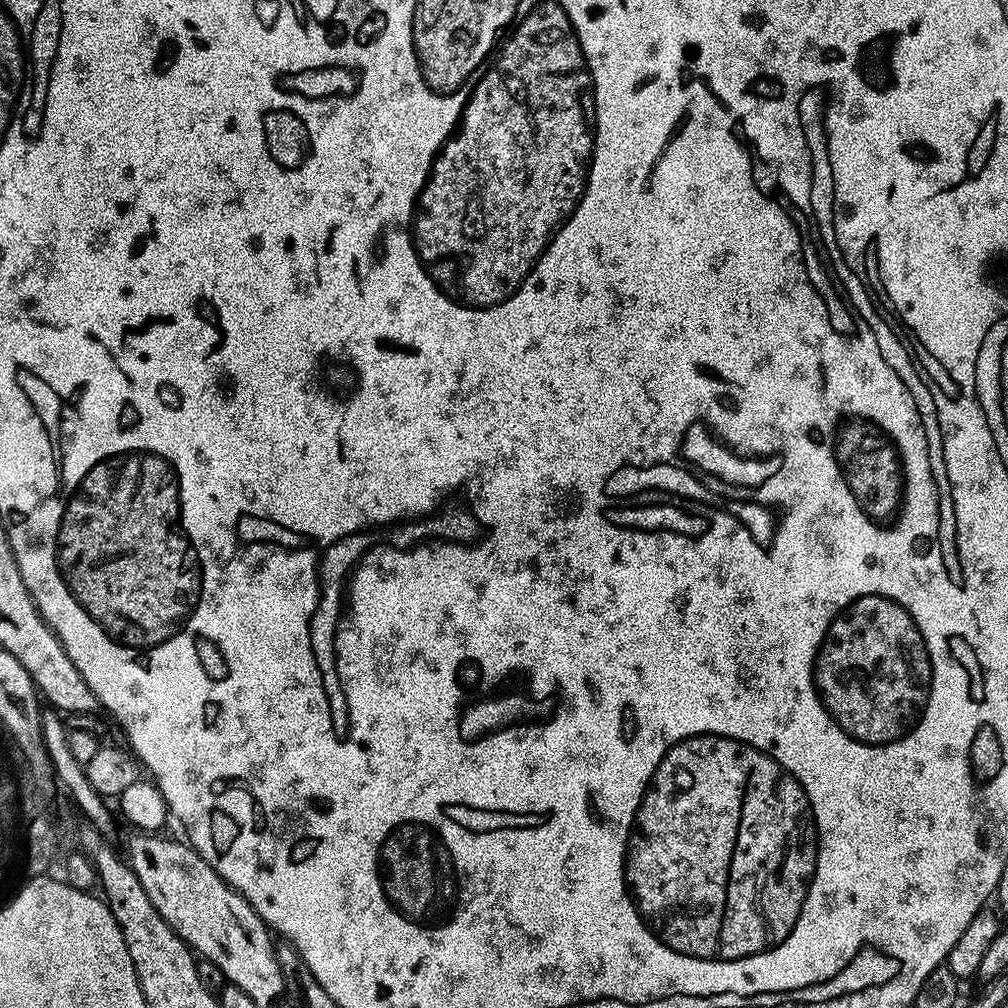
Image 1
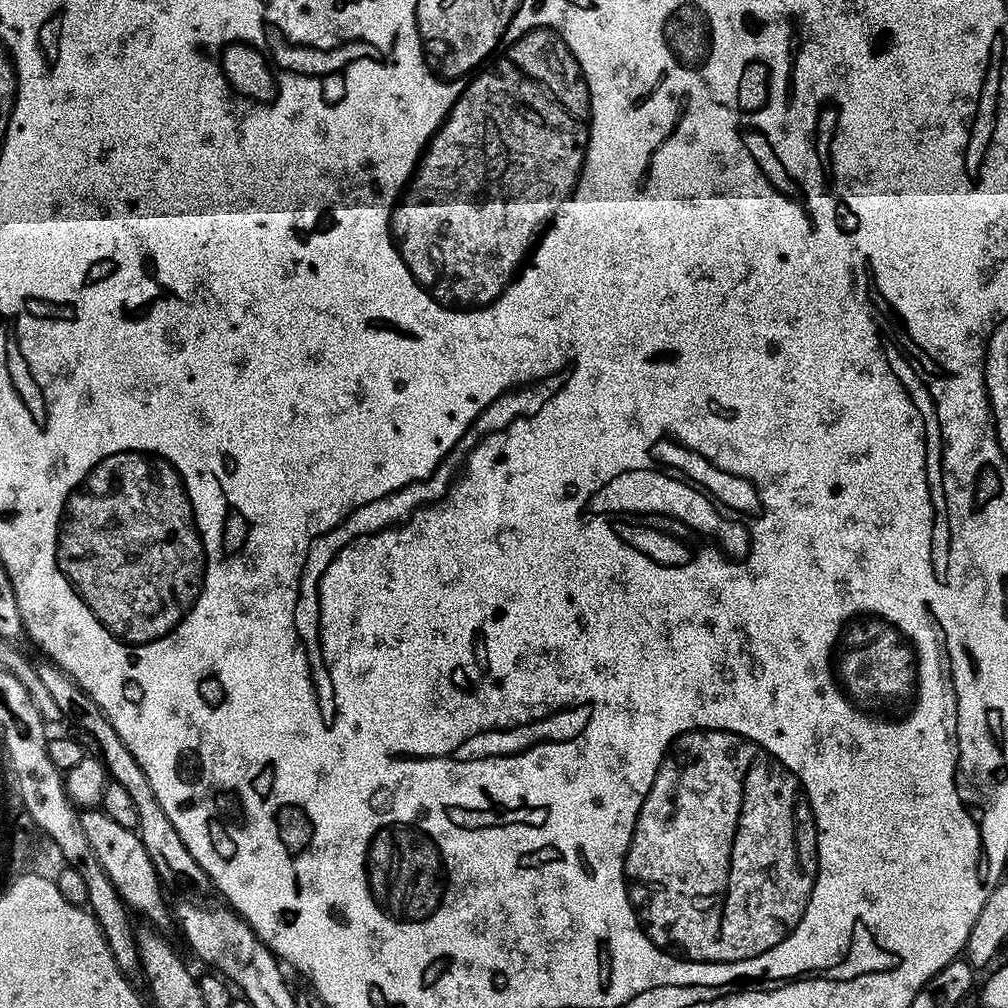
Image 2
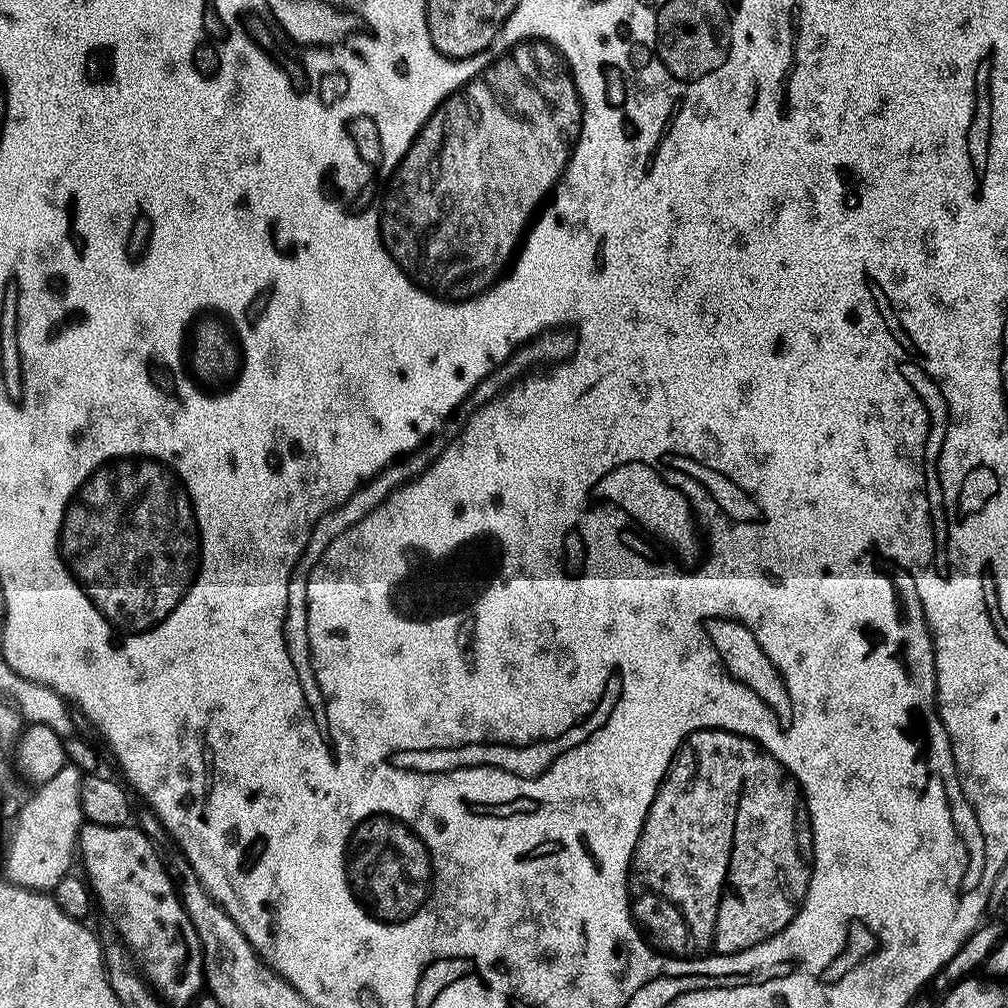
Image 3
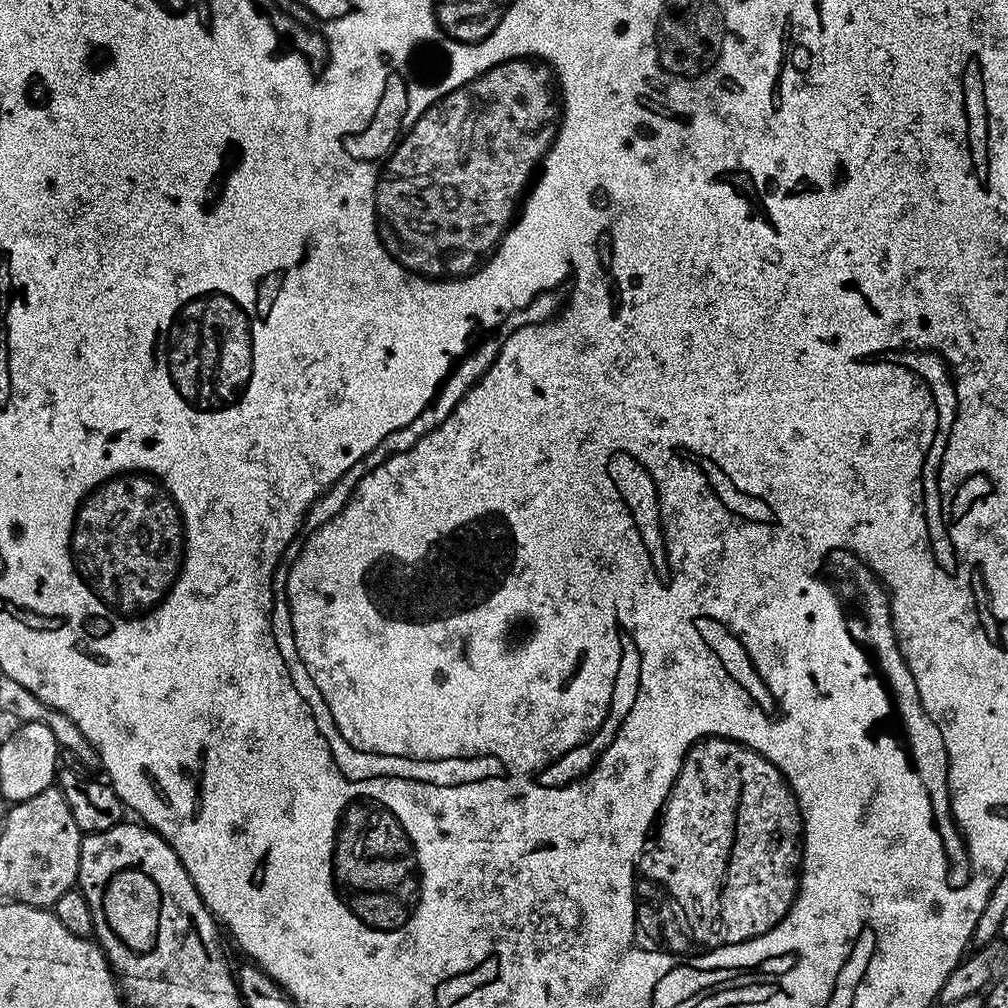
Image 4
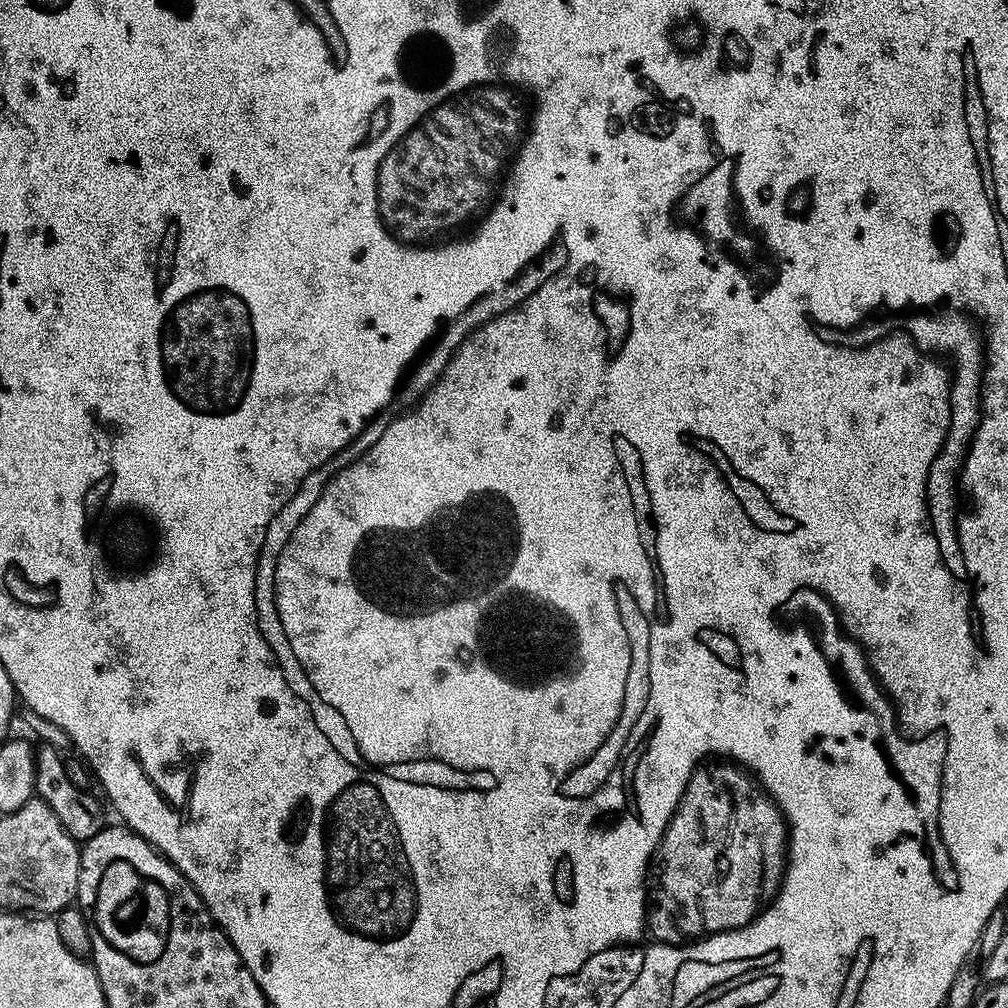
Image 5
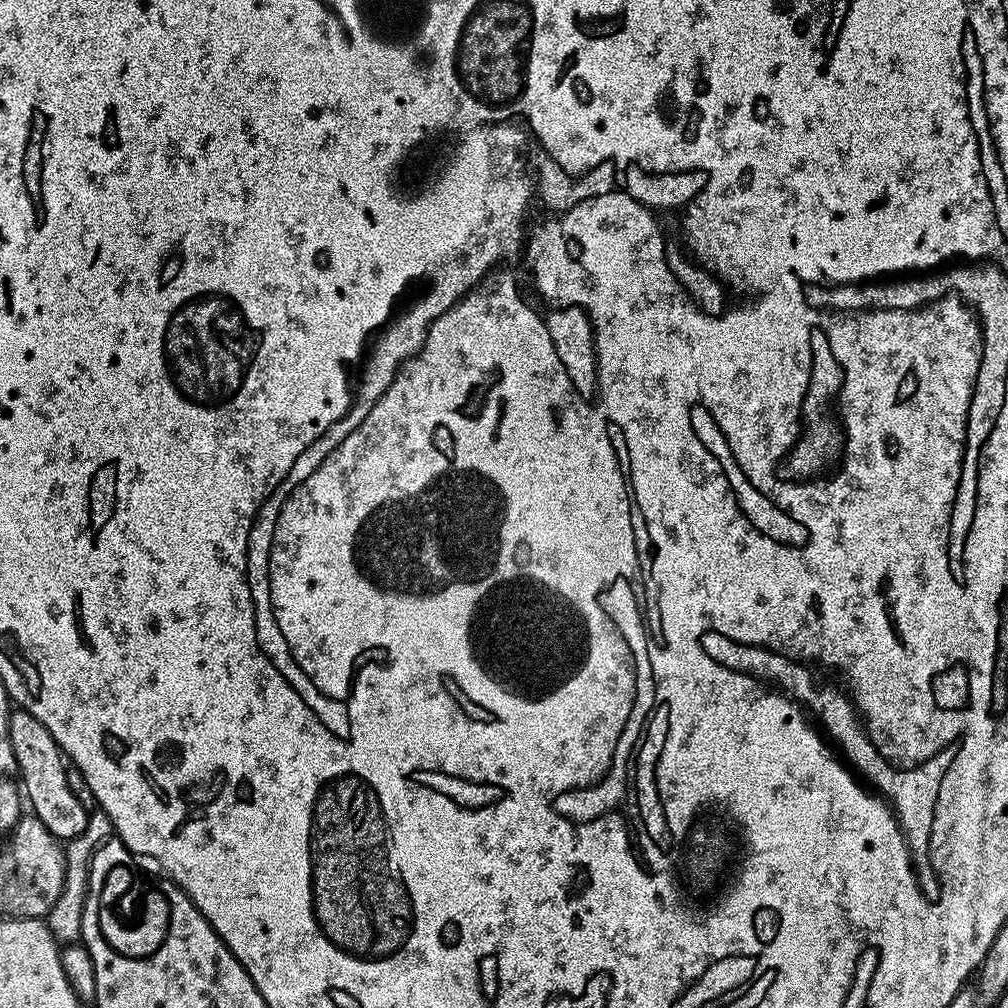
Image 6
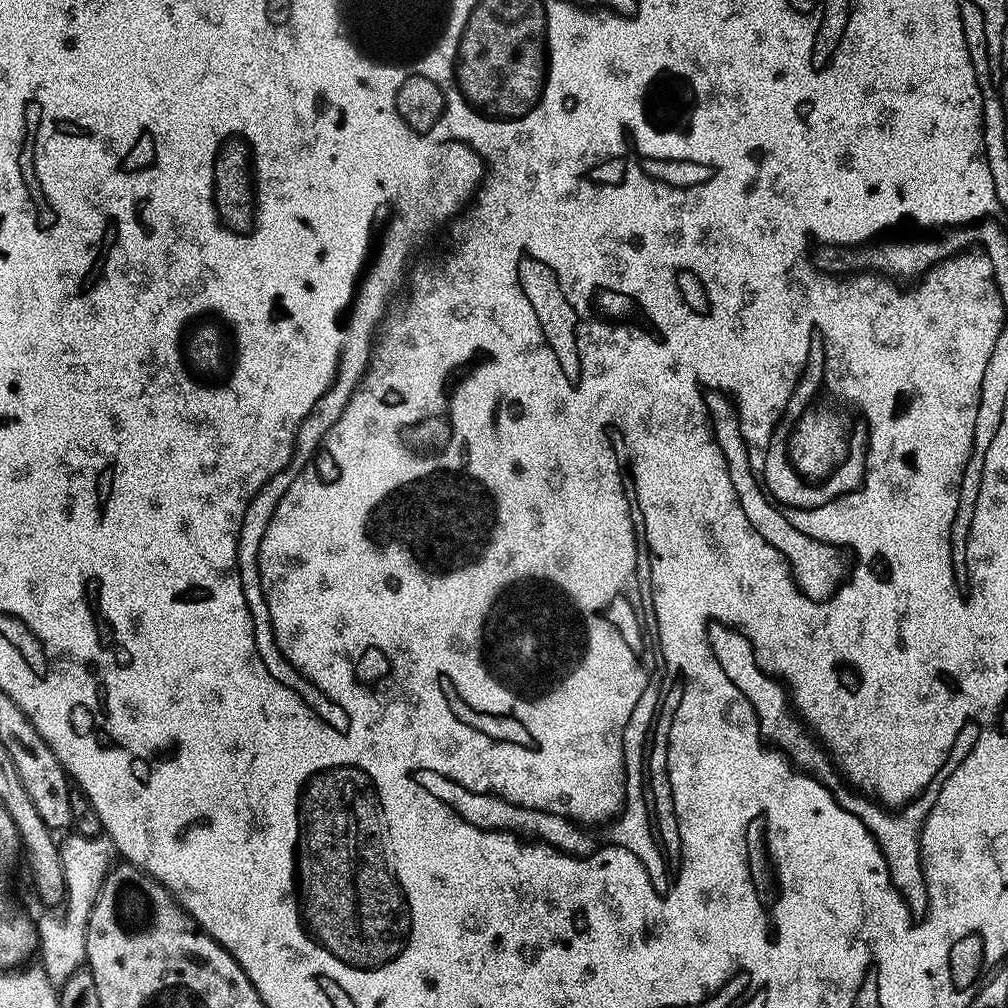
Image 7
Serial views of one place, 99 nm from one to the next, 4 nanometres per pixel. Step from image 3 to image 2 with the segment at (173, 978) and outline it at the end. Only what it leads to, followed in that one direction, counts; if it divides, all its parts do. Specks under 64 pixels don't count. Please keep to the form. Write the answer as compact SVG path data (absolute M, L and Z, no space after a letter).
M103 810L81 811L80 821L98 862L102 862L102 870L110 874L110 882L114 882L114 890L118 890L124 903L137 917L145 916L149 925L164 926L160 924L170 920L170 904L168 908L164 901L166 888L154 870L154 862L150 862L150 854L146 854L146 846L142 846L140 837L133 829L118 826L118 822L114 822L114 818L110 818Z

